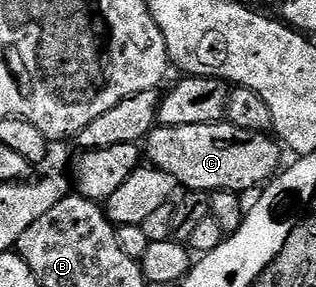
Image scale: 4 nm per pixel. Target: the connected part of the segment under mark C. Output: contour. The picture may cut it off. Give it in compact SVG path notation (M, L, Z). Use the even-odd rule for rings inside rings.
M228 121L178 127L158 125L143 143L144 154L152 166L166 171L180 186L182 183L193 191L204 193L242 193L252 187L260 188L278 174L282 166L280 150L282 148L272 134L239 129Z

